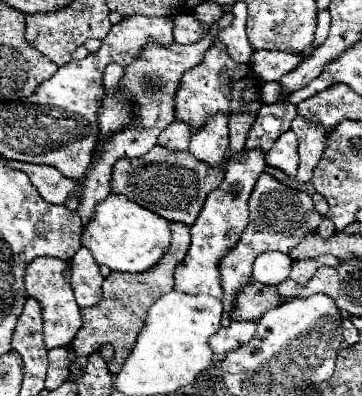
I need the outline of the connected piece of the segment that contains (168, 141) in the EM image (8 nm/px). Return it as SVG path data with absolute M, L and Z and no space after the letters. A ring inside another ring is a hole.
M173 121L161 135L159 135L159 145L173 149L173 151L185 151L189 147L189 139L191 139L191 131L187 127L187 123L179 123Z

